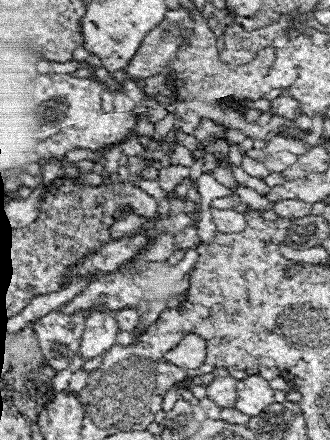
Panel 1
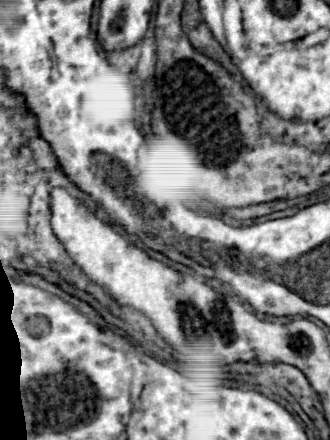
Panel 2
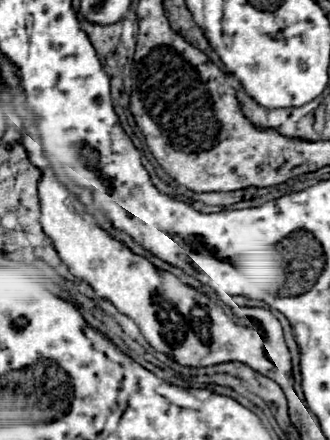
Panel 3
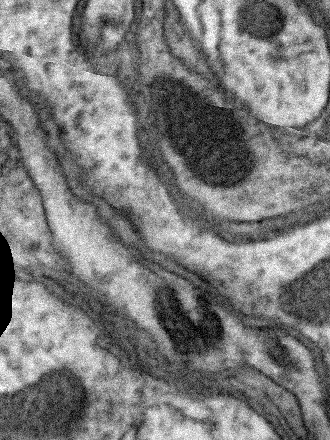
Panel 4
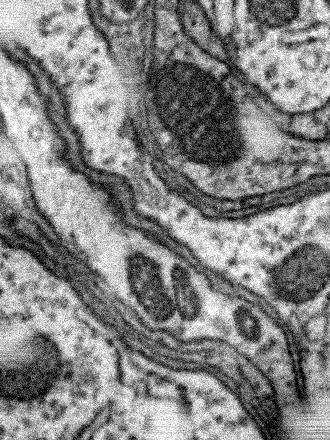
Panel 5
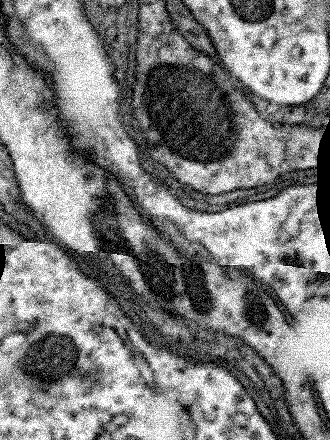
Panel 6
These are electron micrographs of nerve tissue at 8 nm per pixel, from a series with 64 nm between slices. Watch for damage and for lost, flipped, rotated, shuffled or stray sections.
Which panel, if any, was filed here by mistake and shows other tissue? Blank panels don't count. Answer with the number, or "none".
1

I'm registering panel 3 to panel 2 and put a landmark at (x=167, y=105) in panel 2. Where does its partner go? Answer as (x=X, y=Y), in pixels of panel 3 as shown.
(x=143, y=89)

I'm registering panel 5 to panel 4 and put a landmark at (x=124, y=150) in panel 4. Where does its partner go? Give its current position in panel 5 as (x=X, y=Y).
(x=110, y=124)

